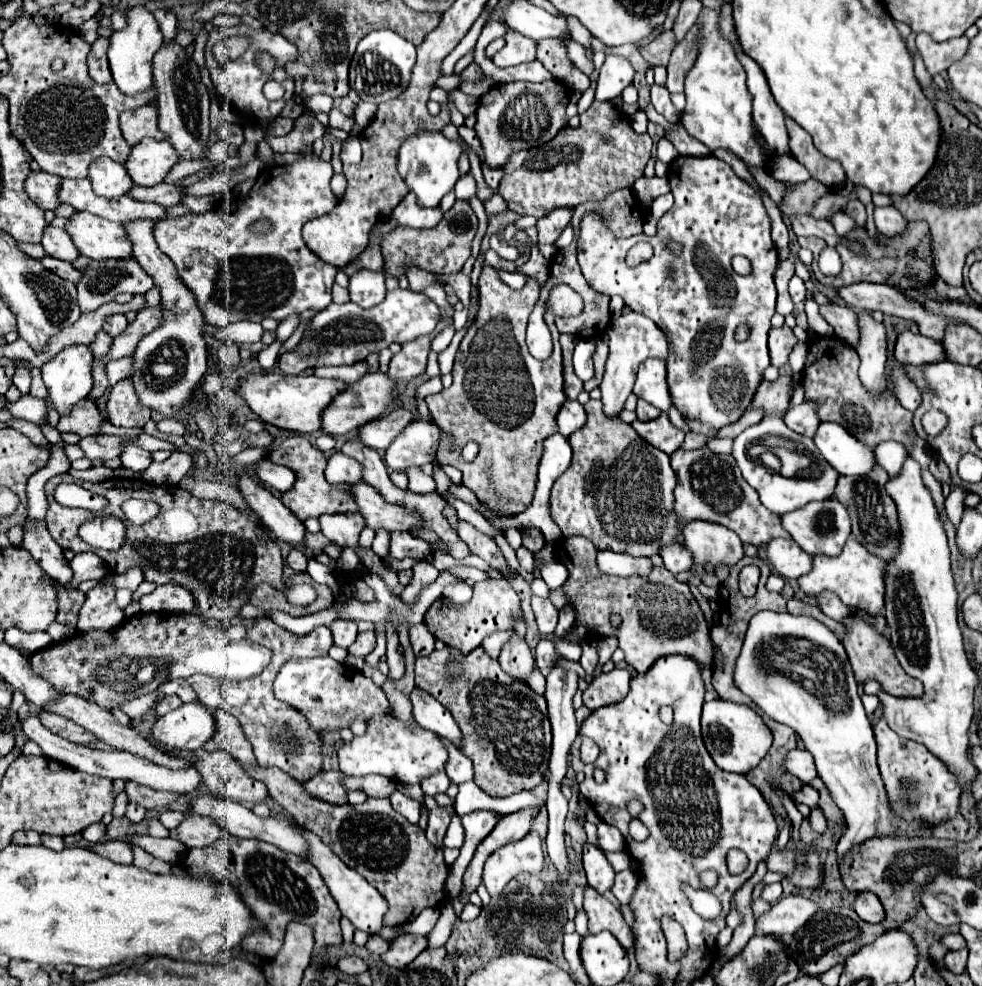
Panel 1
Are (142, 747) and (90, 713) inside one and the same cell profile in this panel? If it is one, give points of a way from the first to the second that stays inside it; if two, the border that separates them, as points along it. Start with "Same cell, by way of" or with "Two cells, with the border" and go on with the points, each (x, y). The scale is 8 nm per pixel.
Same cell, by way of (113, 734)

